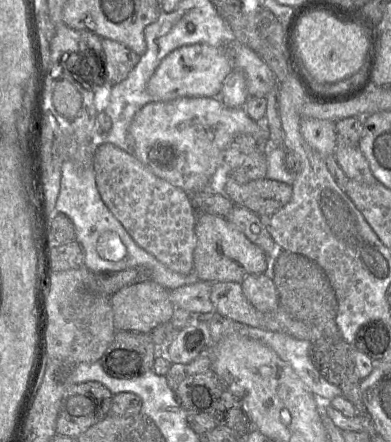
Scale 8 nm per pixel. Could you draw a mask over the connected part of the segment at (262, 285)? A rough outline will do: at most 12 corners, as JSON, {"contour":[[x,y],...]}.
{"contour":[[250,274],[241,286],[249,303],[268,313],[280,306],[266,274]]}

